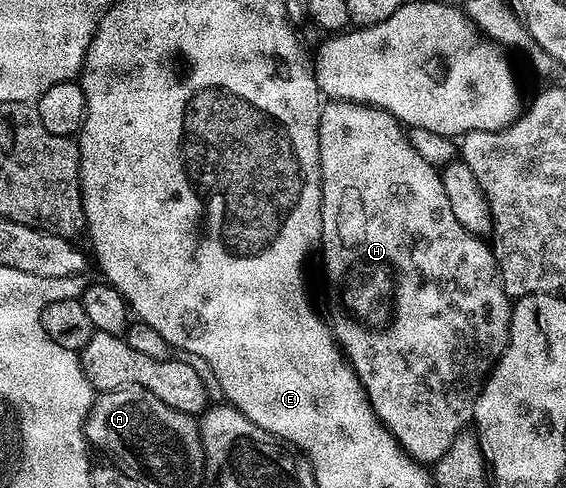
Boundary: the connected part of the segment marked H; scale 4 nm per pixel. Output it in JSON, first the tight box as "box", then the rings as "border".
{"box":[319,100,511,464],"border":[[[329,100],[322,105],[321,119],[319,120],[319,156],[321,157],[321,241],[319,243],[319,255],[325,261],[325,278],[329,281],[329,314],[327,313],[328,321],[331,323],[333,337],[337,339],[338,346],[341,347],[344,355],[353,365],[353,370],[361,378],[363,388],[369,397],[369,403],[372,404],[373,410],[379,416],[380,420],[397,438],[397,443],[402,450],[407,451],[416,462],[422,464],[435,464],[445,453],[447,448],[453,443],[453,439],[459,431],[462,431],[464,426],[473,417],[473,405],[477,399],[477,393],[481,391],[482,380],[489,377],[489,372],[492,370],[495,363],[501,358],[502,352],[507,348],[507,340],[509,339],[509,311],[511,309],[511,300],[506,296],[505,290],[501,287],[501,276],[497,272],[497,261],[493,255],[490,243],[484,237],[468,234],[463,228],[463,224],[459,224],[459,220],[455,220],[455,212],[451,212],[451,203],[447,200],[447,192],[443,192],[443,180],[441,179],[440,169],[431,164],[427,164],[427,160],[423,160],[423,156],[419,156],[419,152],[415,150],[406,127],[397,121],[394,114],[389,114],[388,111],[378,108],[375,105],[366,104],[360,101],[344,101],[344,100]]]}

